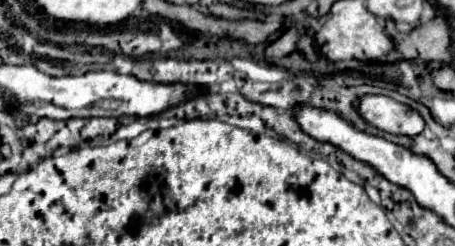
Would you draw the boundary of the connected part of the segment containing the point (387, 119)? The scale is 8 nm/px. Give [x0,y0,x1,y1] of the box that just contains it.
[358,95,426,137]

